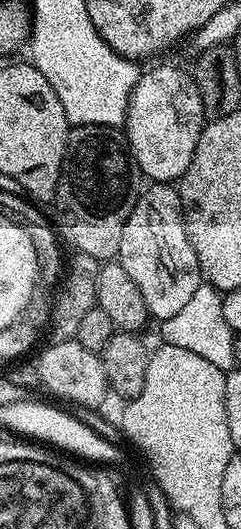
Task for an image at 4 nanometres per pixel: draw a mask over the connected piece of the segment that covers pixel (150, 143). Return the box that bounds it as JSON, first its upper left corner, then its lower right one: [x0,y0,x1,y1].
[122,67,206,184]

